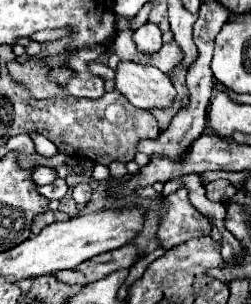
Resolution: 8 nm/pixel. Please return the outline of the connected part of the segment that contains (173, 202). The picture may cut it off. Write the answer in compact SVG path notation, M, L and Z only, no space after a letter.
M180 188L178 192L170 194L166 202L168 206L158 230L162 248L168 250L168 248L174 248L178 242L186 242L190 238L210 234L212 222L190 204L186 188Z

